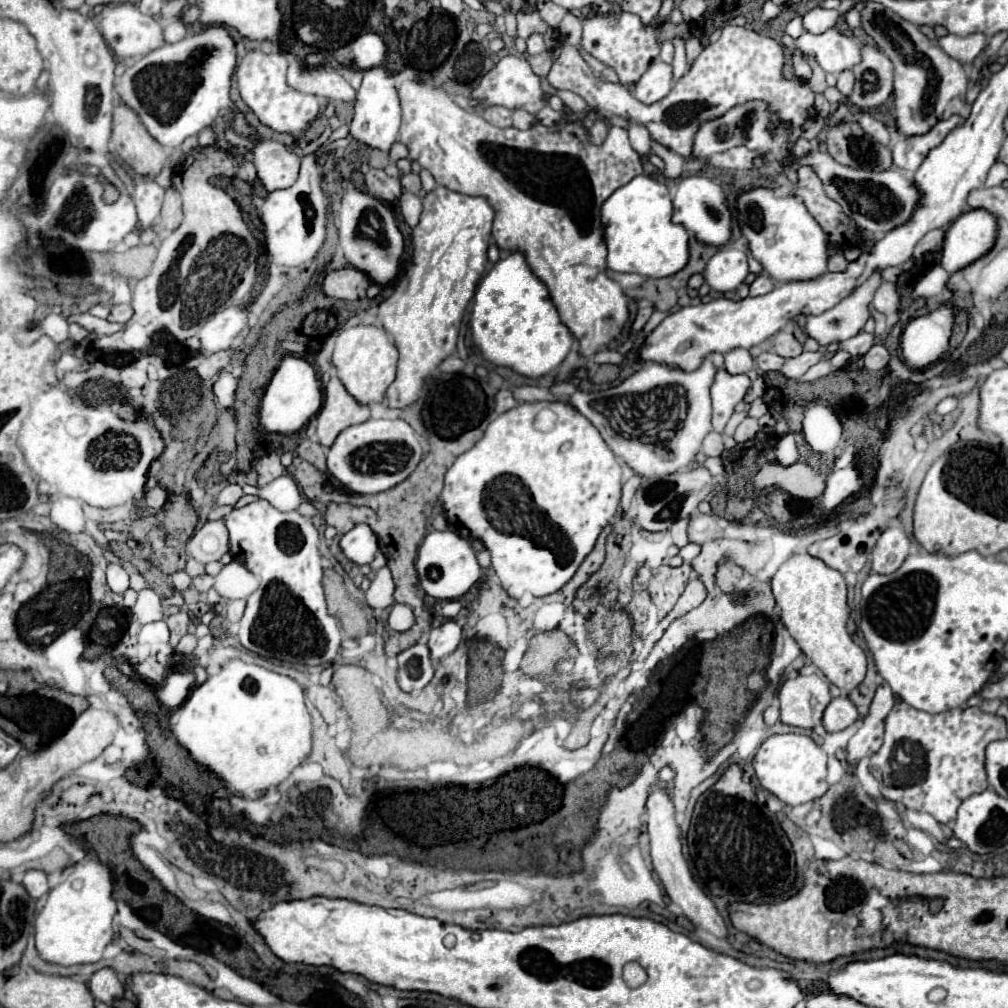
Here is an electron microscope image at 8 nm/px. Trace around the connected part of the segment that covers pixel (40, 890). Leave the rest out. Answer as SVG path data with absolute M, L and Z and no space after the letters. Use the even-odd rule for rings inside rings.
M28 871L24 875L24 887L30 893L30 897L40 899L48 893L48 875L44 871Z

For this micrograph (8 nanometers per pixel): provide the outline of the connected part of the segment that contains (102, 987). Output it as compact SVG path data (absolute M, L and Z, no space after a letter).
M100 969L100 971L92 973L92 977L86 981L86 985L96 1001L102 1001L108 1005L112 1005L112 1001L122 997L122 993L124 993L124 983L116 977L116 973L112 969Z

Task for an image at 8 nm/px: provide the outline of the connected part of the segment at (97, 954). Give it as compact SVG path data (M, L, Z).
M90 859L84 865L72 867L64 881L48 893L44 909L36 917L36 949L44 961L58 965L96 963L102 959L104 947L114 939L112 919L116 901L112 897L112 869Z

